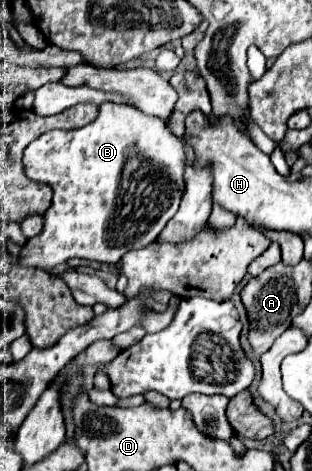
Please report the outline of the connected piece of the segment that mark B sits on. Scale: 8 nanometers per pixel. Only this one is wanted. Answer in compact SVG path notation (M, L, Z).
M106 102L100 106L98 118L78 130L50 130L38 140L30 142L24 150L24 172L32 180L42 180L52 186L54 198L52 206L44 216L44 230L40 236L30 238L22 248L18 264L28 268L44 268L66 262L70 258L86 258L104 264L116 264L126 252L140 250L152 244L164 224L178 212L180 198L184 192L184 150L182 140L172 134L172 130L156 120L156 116L146 116L134 106L120 106Z

